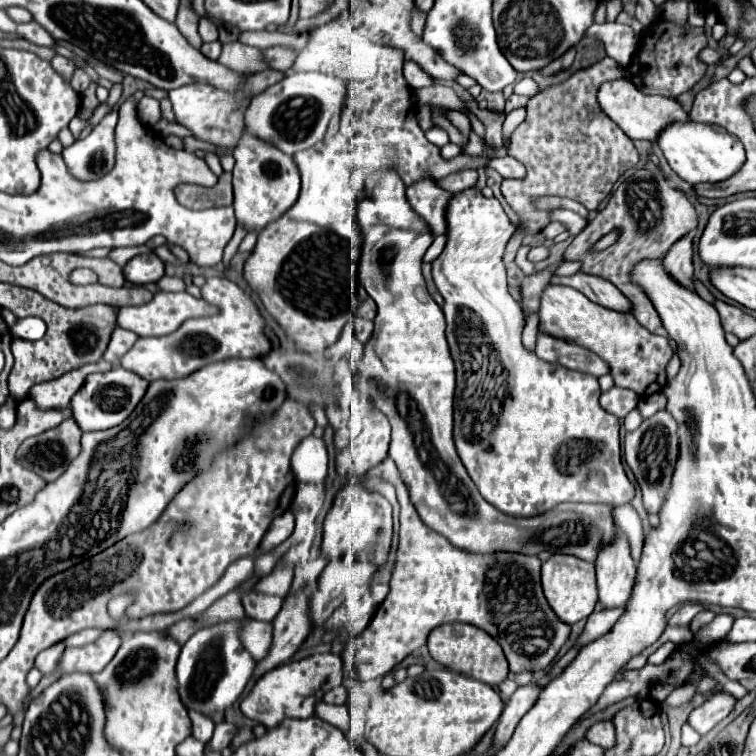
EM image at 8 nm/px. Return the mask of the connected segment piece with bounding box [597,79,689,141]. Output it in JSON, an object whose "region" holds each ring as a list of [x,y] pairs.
{"region":[[[607,81],[601,83],[601,89],[597,91],[597,101],[601,105],[601,109],[613,119],[617,121],[617,125],[625,131],[627,137],[631,139],[647,139],[647,141],[655,141],[657,133],[673,123],[673,121],[687,121],[689,115],[681,109],[681,105],[675,99],[669,97],[661,97],[661,95],[645,95],[641,93],[631,81]]]}

